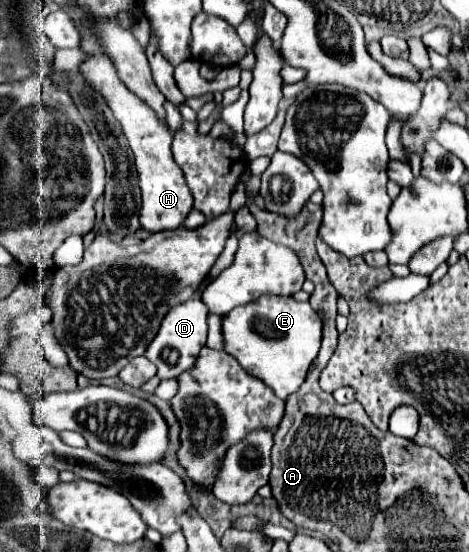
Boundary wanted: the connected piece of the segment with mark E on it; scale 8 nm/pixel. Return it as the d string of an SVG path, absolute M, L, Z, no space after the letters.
M262 295L260 299L234 307L222 317L224 351L230 353L246 373L262 379L280 399L294 393L316 359L322 339L322 319L310 307L294 297Z

